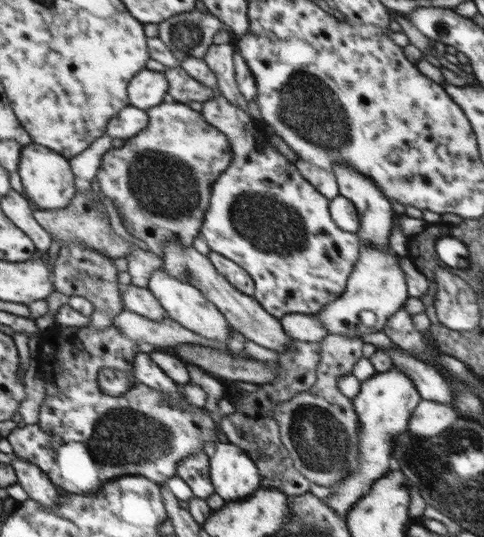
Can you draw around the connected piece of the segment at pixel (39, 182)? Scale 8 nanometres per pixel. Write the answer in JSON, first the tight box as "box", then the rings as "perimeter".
{"box":[19,142,77,210],"perimeter":[[[36,142],[23,150],[19,170],[27,196],[37,203],[42,210],[58,210],[72,204],[77,196],[77,174],[74,172],[71,159]]]}

